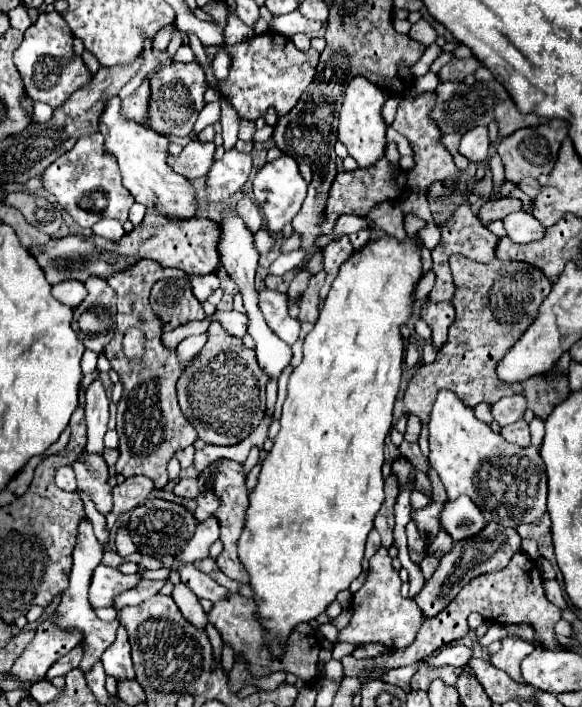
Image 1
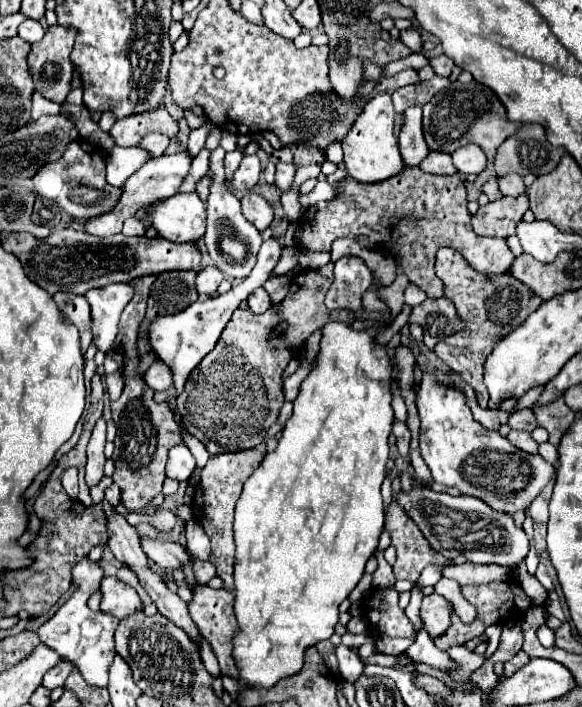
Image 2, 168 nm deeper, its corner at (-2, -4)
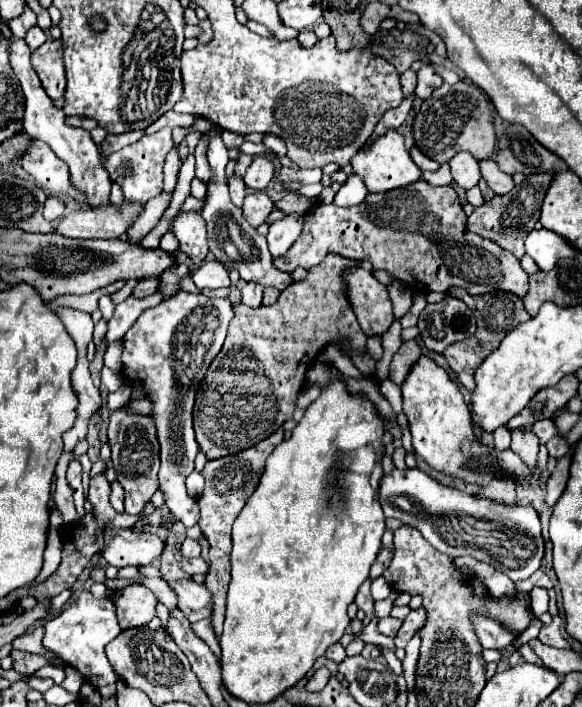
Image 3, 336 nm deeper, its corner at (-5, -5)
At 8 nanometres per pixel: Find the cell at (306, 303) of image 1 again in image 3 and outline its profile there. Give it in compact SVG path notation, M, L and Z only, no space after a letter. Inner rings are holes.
M330 253L320 265L310 269L306 281L292 283L288 289L284 289L278 297L278 303L270 307L262 305L258 309L246 307L242 303L234 305L234 319L228 327L226 343L212 361L212 365L208 367L206 377L200 383L194 405L196 441L206 459L212 461L218 457L250 449L262 439L270 437L278 427L282 427L282 423L292 419L292 413L296 409L296 397L300 389L306 385L304 373L308 371L308 365L314 363L322 347L332 345L336 339L338 341L352 339L352 345L350 343L344 345L344 353L350 353L352 349L362 355L366 351L366 335L362 333L356 315L350 307L350 301L346 299L344 281L342 281L342 273L354 267L358 267L358 261Z

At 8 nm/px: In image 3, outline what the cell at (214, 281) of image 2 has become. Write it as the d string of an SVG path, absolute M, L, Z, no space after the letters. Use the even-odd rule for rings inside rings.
M206 261L200 265L200 269L192 275L194 283L198 289L208 287L208 289L218 289L218 287L230 287L228 271L222 267L218 261Z

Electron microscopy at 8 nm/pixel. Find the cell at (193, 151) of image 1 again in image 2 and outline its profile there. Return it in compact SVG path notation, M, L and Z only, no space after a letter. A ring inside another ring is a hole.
M177 152L177 154L173 154L173 156L151 158L147 164L143 164L143 166L123 184L123 198L121 198L121 202L119 202L111 212L87 220L87 232L89 232L89 234L95 234L95 236L113 236L113 234L119 234L119 232L121 232L121 226L123 226L123 220L135 216L135 212L137 212L139 208L147 208L147 206L151 206L153 202L157 202L157 200L161 200L161 198L167 198L167 196L177 194L179 188L181 188L183 178L185 178L185 176L189 174L189 170L191 170L191 162L193 162L193 158L191 158L187 152Z

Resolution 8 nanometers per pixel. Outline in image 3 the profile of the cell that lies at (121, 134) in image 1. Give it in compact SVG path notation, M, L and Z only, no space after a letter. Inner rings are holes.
M182 213L174 221L174 235L180 241L180 251L186 253L196 265L200 265L208 255L206 223L200 213Z

